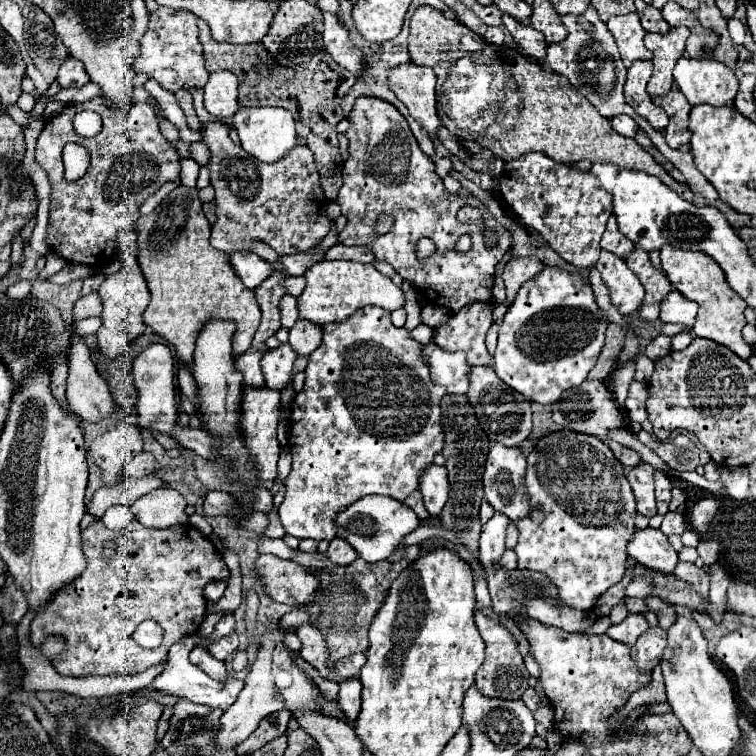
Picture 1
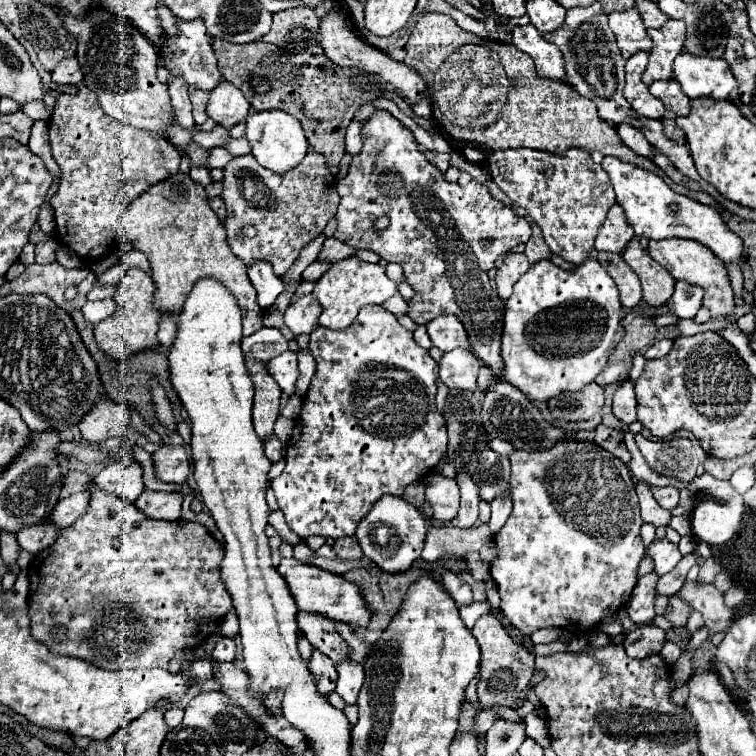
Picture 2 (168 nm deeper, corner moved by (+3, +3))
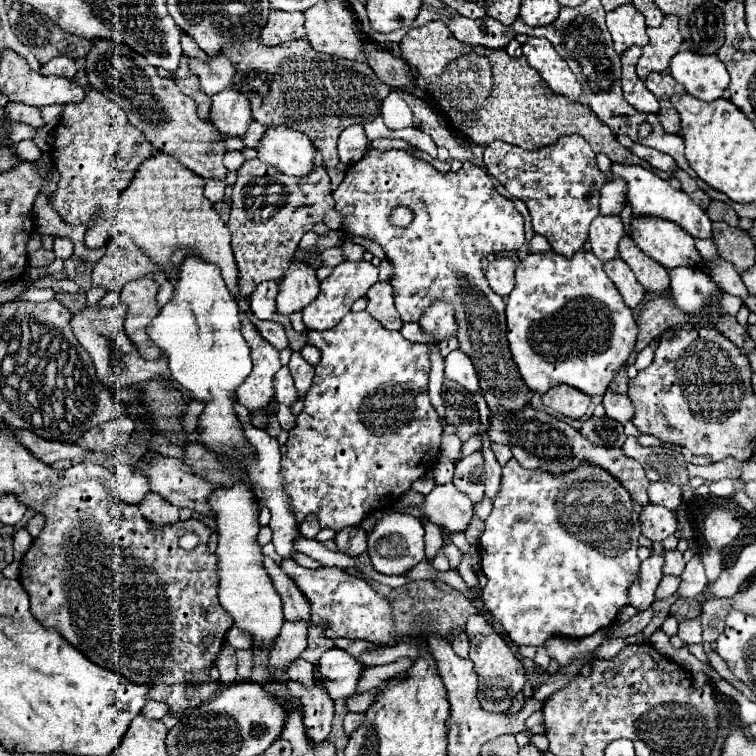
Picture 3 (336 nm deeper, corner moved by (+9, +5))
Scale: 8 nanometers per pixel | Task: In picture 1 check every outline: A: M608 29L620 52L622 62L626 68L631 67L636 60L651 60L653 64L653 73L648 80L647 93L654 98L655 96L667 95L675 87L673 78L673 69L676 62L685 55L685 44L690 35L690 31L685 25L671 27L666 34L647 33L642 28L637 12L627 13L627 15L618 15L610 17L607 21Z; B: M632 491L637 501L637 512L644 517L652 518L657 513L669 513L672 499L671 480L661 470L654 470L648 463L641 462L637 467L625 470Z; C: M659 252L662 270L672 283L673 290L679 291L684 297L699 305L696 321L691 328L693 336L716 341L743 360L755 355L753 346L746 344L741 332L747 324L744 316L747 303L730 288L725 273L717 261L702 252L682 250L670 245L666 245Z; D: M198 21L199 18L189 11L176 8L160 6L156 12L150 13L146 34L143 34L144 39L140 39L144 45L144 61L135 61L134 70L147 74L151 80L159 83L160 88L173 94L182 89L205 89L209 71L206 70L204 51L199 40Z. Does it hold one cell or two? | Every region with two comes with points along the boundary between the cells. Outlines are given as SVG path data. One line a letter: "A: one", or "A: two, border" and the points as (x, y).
A: two, border (647, 33), (643, 40), (644, 45), (652, 53), (651, 60)
B: two, border (655, 470), (653, 475), (654, 501), (657, 512)
C: one
D: one

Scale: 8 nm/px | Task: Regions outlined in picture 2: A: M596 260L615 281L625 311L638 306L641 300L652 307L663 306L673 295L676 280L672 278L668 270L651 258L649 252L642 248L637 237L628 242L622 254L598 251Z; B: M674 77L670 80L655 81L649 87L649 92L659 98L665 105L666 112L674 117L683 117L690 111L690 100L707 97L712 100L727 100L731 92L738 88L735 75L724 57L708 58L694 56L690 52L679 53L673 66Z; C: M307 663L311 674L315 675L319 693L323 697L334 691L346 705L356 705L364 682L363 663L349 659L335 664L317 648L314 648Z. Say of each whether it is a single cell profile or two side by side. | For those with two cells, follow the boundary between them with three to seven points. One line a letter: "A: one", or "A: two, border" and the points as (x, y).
A: two, border (622, 254), (624, 261), (639, 280), (642, 299)
B: two, border (673, 77), (681, 88), (690, 99)
C: two, border (335, 664), (337, 679), (334, 691)

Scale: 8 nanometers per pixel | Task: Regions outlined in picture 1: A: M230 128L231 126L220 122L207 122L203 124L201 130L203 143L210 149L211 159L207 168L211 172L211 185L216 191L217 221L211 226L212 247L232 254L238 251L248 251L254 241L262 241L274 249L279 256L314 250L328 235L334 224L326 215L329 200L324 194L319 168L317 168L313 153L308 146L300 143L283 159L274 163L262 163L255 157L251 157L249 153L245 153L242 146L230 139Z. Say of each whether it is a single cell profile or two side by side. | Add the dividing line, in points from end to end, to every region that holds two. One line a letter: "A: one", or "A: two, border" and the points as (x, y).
A: one

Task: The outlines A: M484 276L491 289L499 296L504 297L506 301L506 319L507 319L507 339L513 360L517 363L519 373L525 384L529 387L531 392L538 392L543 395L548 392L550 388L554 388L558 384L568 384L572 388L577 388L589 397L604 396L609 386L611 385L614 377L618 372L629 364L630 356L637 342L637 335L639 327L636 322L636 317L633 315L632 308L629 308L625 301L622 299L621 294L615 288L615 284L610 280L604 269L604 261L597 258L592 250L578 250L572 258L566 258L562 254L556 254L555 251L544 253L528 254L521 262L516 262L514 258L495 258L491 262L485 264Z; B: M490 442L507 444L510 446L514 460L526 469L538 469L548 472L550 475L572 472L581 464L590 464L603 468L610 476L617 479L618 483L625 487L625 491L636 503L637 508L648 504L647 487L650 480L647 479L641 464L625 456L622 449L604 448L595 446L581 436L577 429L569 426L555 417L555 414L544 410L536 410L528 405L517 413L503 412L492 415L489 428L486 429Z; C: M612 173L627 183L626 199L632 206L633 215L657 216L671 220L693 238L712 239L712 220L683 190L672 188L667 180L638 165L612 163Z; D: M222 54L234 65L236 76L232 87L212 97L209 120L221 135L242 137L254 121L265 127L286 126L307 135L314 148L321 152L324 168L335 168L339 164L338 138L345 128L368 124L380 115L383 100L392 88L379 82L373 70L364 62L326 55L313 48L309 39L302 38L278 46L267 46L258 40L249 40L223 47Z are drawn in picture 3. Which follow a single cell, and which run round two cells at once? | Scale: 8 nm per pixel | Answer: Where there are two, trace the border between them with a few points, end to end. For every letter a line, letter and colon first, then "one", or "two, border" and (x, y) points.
A: two, border (517, 262), (513, 277), (514, 284), (506, 298)
B: one
C: one
D: two, border (231, 87), (236, 88), (249, 102), (251, 116), (254, 120)

